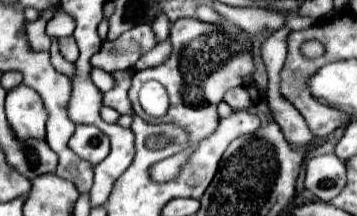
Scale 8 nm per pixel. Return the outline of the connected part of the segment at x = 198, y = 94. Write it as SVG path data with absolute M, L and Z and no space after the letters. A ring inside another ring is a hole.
M180 18L172 24L170 30L170 42L172 42L172 56L158 68L148 68L140 70L132 76L132 86L128 90L128 98L132 102L135 114L144 118L150 124L178 124L182 126L189 136L189 146L171 157L159 161L150 168L150 176L156 182L166 182L175 178L182 164L188 159L188 156L196 150L196 142L206 138L216 126L218 126L218 112L216 104L222 100L222 96L234 88L234 86L248 86L252 84L252 56L250 56L250 36L236 28L234 24L226 22L212 26L198 22L194 18ZM148 80L158 80L170 96L170 108L166 116L162 118L152 118L148 116L138 101L140 86Z

